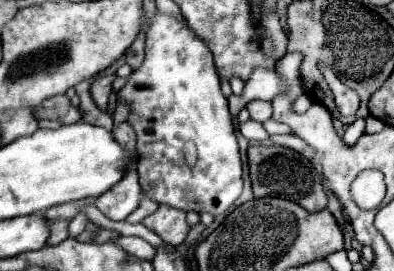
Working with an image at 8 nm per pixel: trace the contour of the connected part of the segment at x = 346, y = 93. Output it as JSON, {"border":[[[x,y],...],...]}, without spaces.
{"border":[[[321,65],[321,71],[323,71],[323,77],[329,85],[329,89],[333,91],[333,97],[335,97],[335,103],[337,103],[337,109],[341,111],[341,115],[355,115],[355,111],[359,109],[359,97],[353,89],[345,87],[337,75],[333,73],[331,67],[327,65]]]}

